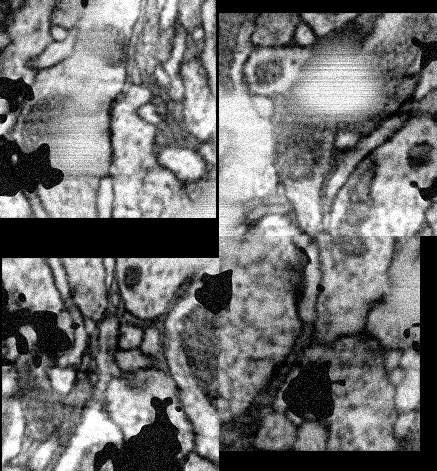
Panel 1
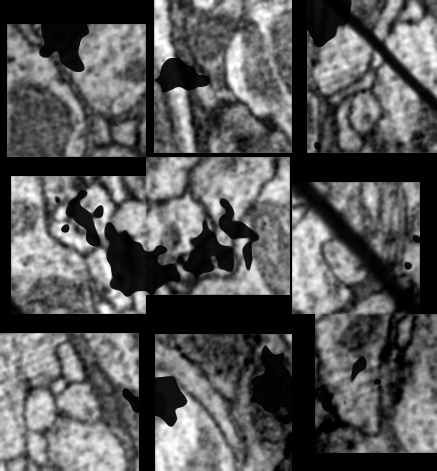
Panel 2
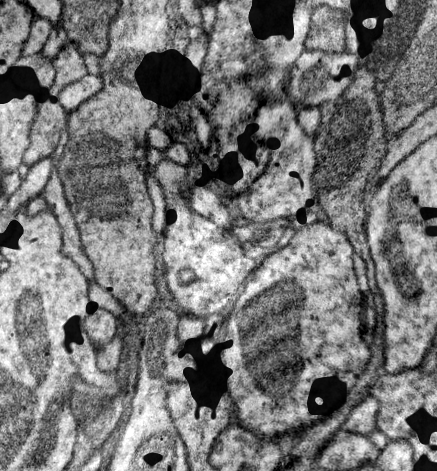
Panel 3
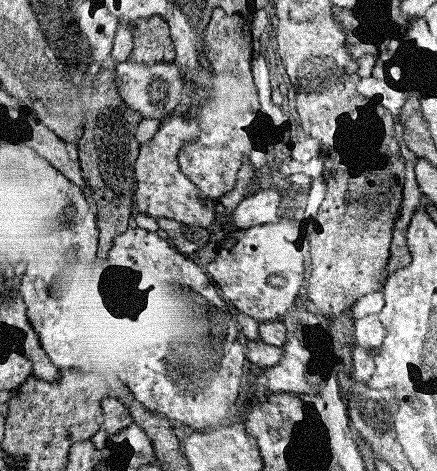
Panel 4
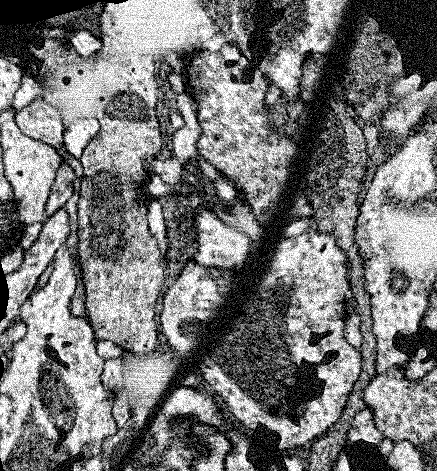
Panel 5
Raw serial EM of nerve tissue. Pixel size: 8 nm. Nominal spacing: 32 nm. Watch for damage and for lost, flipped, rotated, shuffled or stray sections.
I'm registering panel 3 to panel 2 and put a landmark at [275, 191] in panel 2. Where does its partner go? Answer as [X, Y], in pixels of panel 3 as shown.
[158, 421]

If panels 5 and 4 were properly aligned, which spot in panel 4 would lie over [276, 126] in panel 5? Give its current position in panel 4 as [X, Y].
[202, 86]

